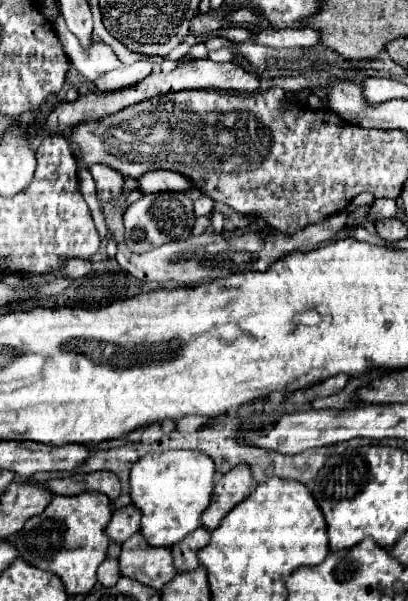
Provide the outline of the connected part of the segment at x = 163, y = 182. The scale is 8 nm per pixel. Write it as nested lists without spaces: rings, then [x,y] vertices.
[[[152,170],[152,172],[146,172],[138,180],[138,184],[140,184],[144,194],[164,192],[164,190],[182,190],[182,192],[192,190],[192,184],[188,184],[186,176],[180,176],[180,172],[172,172],[172,170]]]

